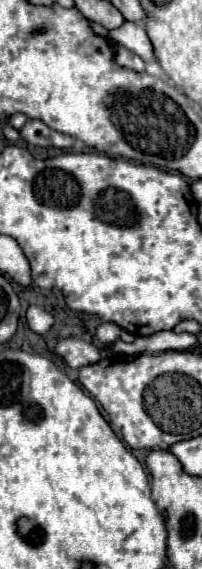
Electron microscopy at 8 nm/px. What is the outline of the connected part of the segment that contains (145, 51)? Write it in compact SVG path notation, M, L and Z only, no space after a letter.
M123 21L121 27L109 31L109 39L117 41L119 45L127 47L129 51L137 53L139 57L143 57L147 61L155 59L151 41L149 41L149 37L147 37L147 33L145 33L141 23L127 23L127 21Z

